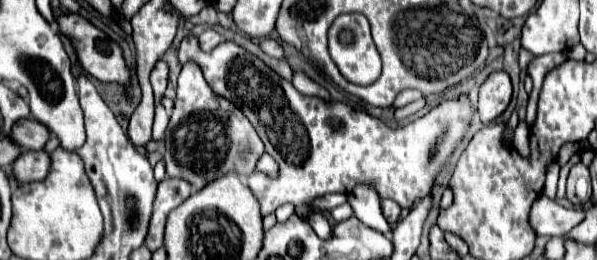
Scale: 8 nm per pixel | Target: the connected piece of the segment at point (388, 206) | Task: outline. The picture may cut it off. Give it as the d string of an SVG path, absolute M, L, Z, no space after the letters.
M381 200L381 210L383 210L383 214L385 214L385 218L387 218L387 222L391 226L395 226L399 222L401 208L399 208L397 202L393 202L393 200Z

